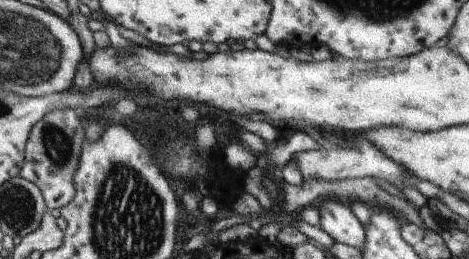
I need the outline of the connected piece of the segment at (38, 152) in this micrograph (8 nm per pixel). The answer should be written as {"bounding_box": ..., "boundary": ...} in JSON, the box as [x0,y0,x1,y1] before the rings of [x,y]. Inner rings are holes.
{"bounding_box":[18,107,84,208],"boundary":[[[68,107],[46,111],[30,129],[23,152],[23,163],[18,176],[31,182],[42,195],[45,208],[60,208],[71,201],[75,188],[72,175],[84,144],[83,130],[76,111]]]}

